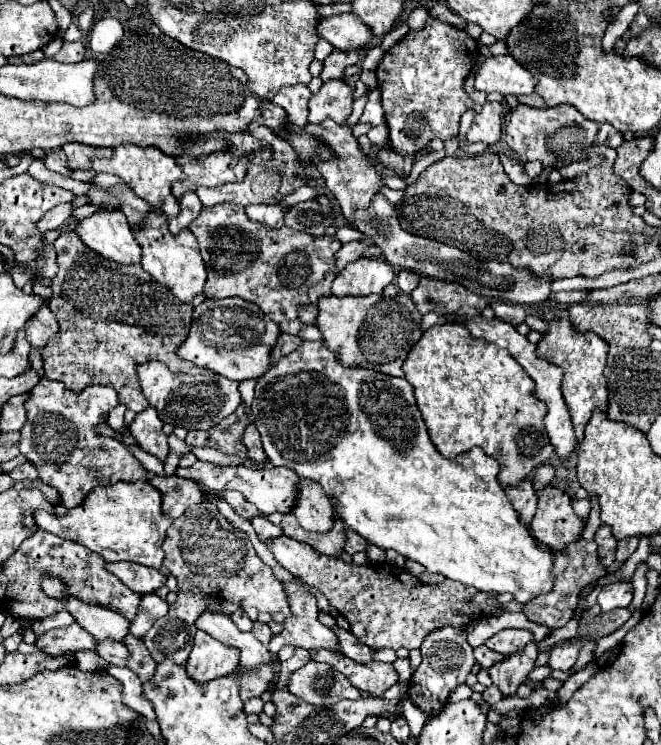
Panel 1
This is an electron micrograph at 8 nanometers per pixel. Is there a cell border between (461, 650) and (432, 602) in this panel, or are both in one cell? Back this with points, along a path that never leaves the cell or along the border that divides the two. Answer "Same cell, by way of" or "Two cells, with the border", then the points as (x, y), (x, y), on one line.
Two cells, with the border (420, 648), (425, 639), (428, 639), (428, 636), (433, 631), (441, 627), (447, 625), (465, 627)

